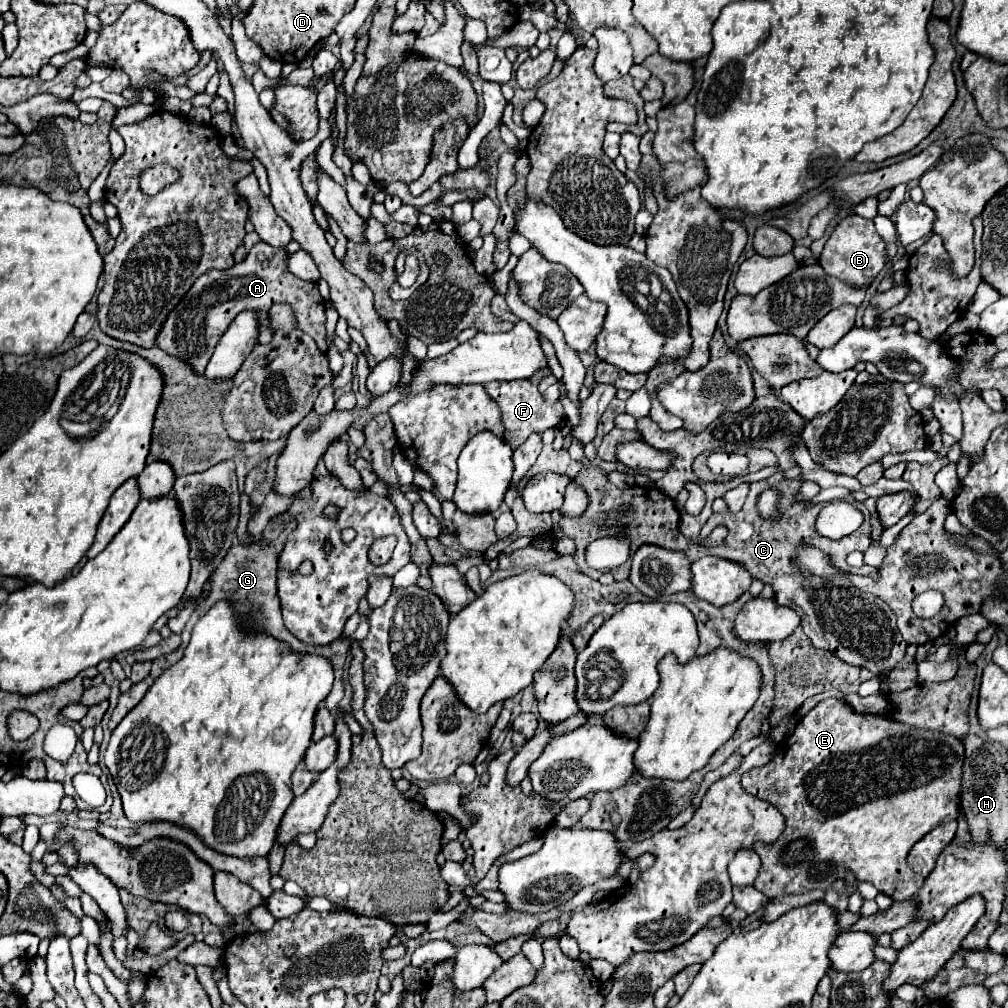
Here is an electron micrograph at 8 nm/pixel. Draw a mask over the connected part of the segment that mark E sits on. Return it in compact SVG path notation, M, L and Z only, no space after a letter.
M830 697L830 699L824 699L820 701L798 725L796 729L792 731L790 737L786 737L784 741L780 741L776 745L776 755L770 763L766 763L764 767L758 767L758 769L750 769L744 777L742 777L742 787L772 803L780 813L784 813L786 817L786 831L784 835L772 843L772 845L764 845L764 843L756 843L756 853L760 855L762 859L762 869L760 869L760 875L756 877L754 885L758 887L758 891L762 891L766 897L774 899L774 897L780 897L782 893L806 893L806 891L812 891L812 889L828 889L830 883L834 883L838 877L842 877L842 871L848 867L856 873L856 879L860 881L870 881L880 893L896 899L896 901L902 901L902 899L908 899L912 897L924 883L924 879L920 875L916 875L908 863L906 863L906 857L908 857L908 851L914 847L914 843L918 843L926 833L930 833L934 827L938 827L940 823L948 823L948 821L954 821L958 819L958 815L962 813L962 799L960 799L960 783L962 783L962 765L964 765L964 743L962 739L958 737L952 737L952 735L944 735L944 733L938 733L938 731L926 731L926 729L916 729L916 727L908 727L908 725L902 725L902 723L892 723L880 715L868 715L868 713L858 713L854 711L850 705L844 705L842 701Z

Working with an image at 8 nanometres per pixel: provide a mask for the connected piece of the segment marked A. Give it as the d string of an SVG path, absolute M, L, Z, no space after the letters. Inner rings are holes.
M262 241L256 243L242 263L232 265L228 271L206 271L196 279L190 287L188 295L170 311L164 327L160 327L160 335L156 337L156 345L170 355L190 363L196 373L206 369L208 359L214 353L218 339L224 335L232 319L244 311L254 309L258 315L266 317L262 323L260 343L268 343L272 337L272 327L268 327L268 311L276 303L286 303L292 307L296 317L296 327L306 331L322 351L326 351L326 331L324 331L324 305L322 297L314 283L302 281L294 273L288 271L288 253L286 249L276 249L270 257L270 247Z

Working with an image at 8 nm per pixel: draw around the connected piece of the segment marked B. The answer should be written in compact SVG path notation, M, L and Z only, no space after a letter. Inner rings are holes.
M846 215L830 233L820 257L820 265L828 275L838 277L844 283L866 287L878 277L880 271L886 269L886 241L878 235L872 219L864 219L860 215Z

